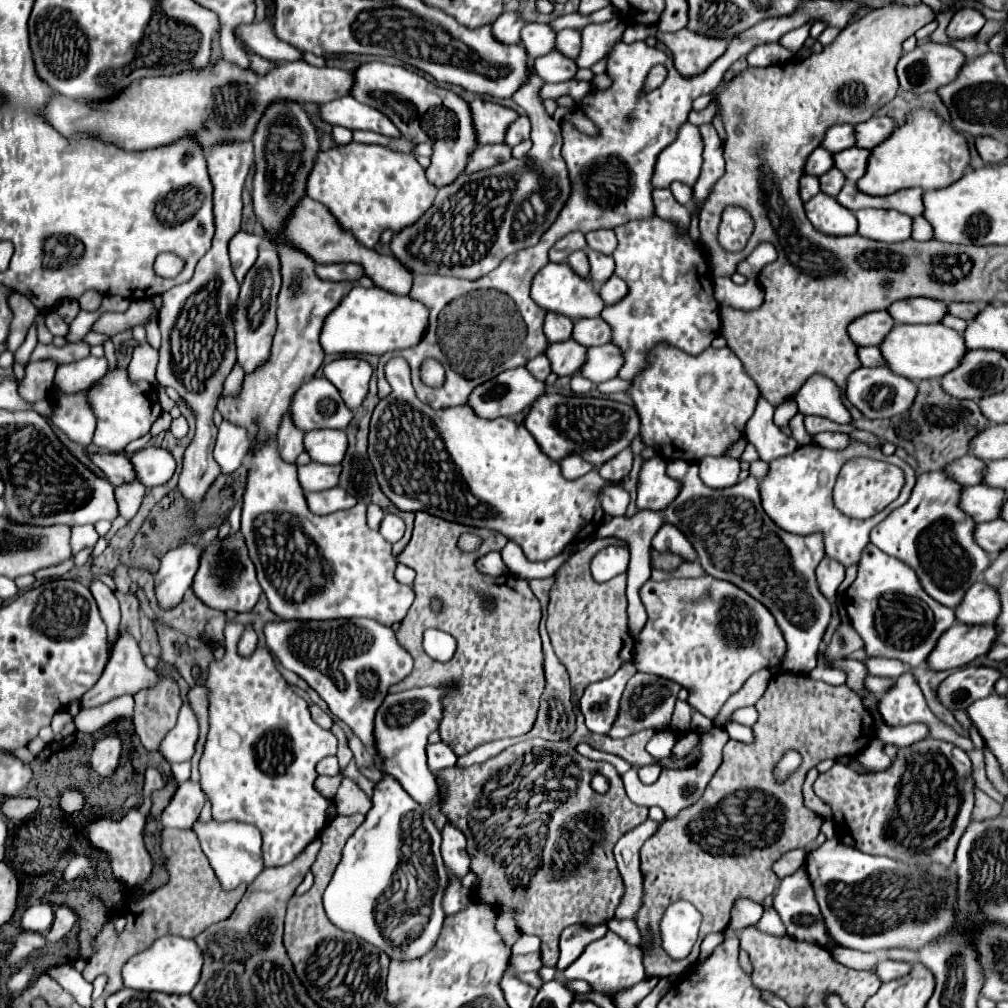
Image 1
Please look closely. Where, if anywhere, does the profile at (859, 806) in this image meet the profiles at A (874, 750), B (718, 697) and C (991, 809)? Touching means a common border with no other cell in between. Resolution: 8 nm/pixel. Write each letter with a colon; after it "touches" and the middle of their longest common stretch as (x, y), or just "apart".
A: touches (881, 770)
B: apart
C: touches (973, 802)

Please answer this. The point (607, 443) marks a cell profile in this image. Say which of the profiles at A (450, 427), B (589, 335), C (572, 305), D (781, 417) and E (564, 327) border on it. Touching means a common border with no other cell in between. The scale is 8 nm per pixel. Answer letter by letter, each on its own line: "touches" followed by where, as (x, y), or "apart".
A: touches (538, 444)
B: apart
C: apart
D: apart
E: apart

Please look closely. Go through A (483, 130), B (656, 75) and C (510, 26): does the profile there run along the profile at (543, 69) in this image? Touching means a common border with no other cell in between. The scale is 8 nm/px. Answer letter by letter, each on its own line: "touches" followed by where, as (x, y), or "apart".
A: apart
B: apart
C: apart

